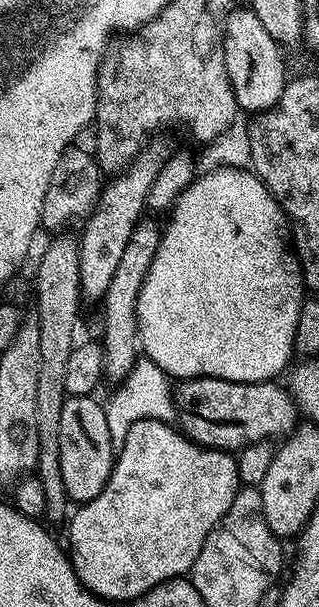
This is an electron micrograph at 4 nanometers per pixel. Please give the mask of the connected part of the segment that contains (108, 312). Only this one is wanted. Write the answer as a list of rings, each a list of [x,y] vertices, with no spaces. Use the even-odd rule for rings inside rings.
[[[144,217],[134,227],[132,236],[125,245],[124,256],[121,257],[117,270],[113,273],[113,279],[109,288],[101,300],[103,306],[103,373],[108,380],[122,381],[133,369],[137,362],[137,336],[139,322],[136,320],[137,297],[140,295],[141,285],[148,275],[149,265],[159,248],[162,228],[153,217]],[[151,218],[151,219],[150,219]],[[136,351],[136,355],[135,355]]]

